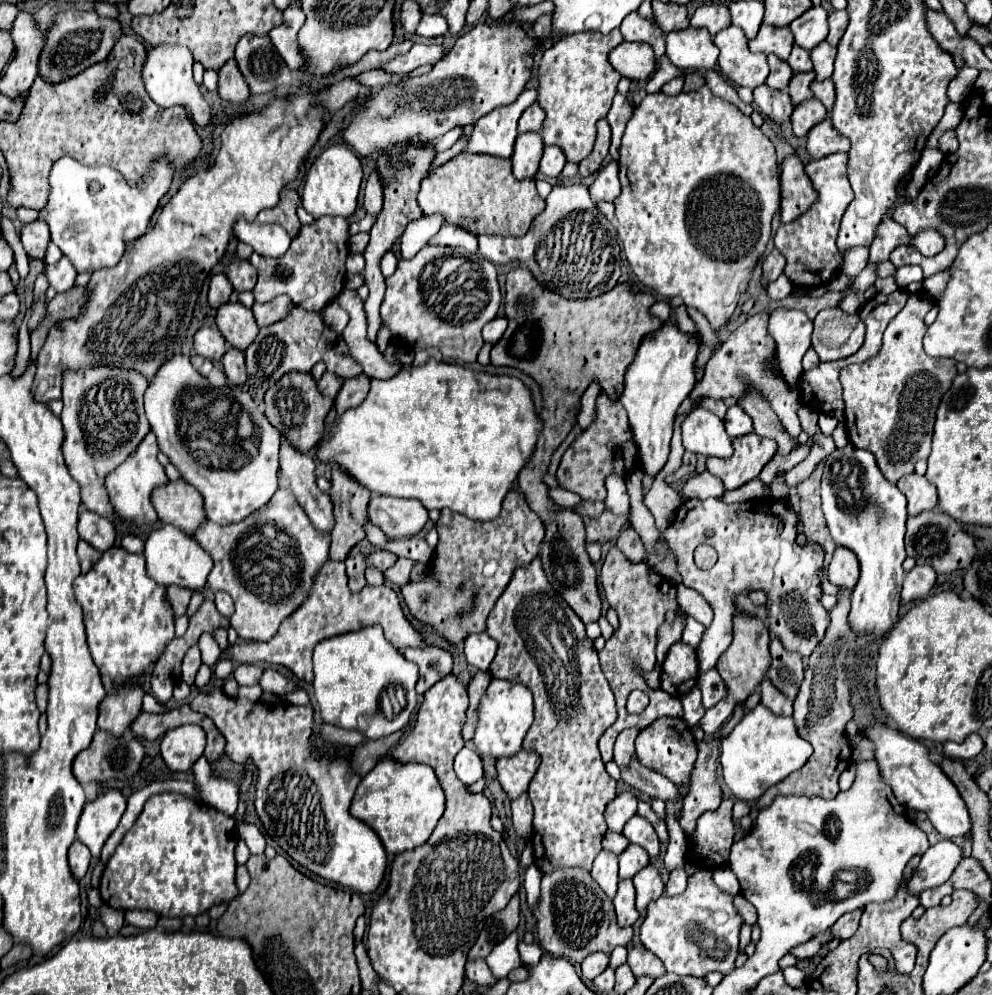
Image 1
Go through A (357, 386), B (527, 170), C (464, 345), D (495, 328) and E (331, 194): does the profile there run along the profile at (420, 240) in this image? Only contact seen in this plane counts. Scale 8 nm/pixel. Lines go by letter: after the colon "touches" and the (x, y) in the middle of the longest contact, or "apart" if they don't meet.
A: apart
B: apart
C: touches (415, 254)
D: apart
E: apart

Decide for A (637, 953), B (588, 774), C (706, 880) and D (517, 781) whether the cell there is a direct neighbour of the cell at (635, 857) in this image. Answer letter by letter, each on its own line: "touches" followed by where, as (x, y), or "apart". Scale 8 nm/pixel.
A: apart
B: apart
C: apart
D: apart

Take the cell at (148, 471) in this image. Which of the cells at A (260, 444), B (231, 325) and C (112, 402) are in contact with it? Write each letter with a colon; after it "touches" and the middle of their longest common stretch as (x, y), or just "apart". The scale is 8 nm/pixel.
A: touches (156, 440)
B: apart
C: touches (112, 471)

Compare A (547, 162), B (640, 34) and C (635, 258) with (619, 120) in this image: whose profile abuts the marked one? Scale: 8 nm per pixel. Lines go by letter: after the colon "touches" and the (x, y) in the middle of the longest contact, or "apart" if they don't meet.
A: apart
B: apart
C: touches (623, 134)

